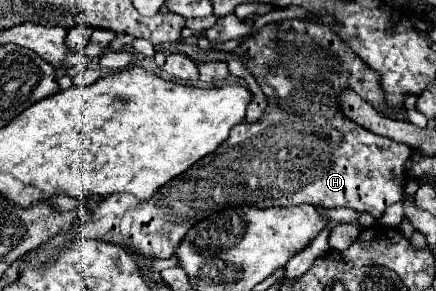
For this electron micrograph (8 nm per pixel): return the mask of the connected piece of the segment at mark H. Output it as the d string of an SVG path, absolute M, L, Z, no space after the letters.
M283 20L283 22L275 22L275 24L267 24L263 26L259 32L255 34L249 34L241 40L241 52L243 52L243 62L245 62L245 68L255 76L257 84L261 86L263 94L267 94L267 108L263 112L263 116L255 122L255 124L237 124L233 130L231 130L231 136L209 156L201 158L197 164L193 164L187 172L179 174L177 178L173 178L171 182L167 182L163 188L159 188L147 202L143 200L135 200L133 194L111 194L107 196L97 208L91 210L91 214L85 214L81 218L81 222L75 226L73 232L67 232L67 234L59 234L55 238L51 238L47 244L39 246L39 250L33 250L29 252L25 264L19 268L19 270L25 270L27 266L41 266L41 264L47 264L53 256L55 256L55 250L57 246L63 246L65 242L73 240L73 238L95 238L95 240L105 240L105 242L113 242L113 244L121 244L121 246L129 246L133 248L135 252L143 254L143 256L151 256L151 258L171 258L179 246L179 242L185 238L187 230L191 230L191 226L195 226L199 220L201 220L201 214L205 212L215 212L215 210L221 210L221 208L227 208L227 206L237 206L237 204L247 204L247 206L255 206L255 208L269 208L269 206L299 206L299 204L321 204L325 208L337 208L337 206L347 206L347 208L353 208L357 212L369 212L373 214L375 218L381 218L383 212L387 210L387 206L395 204L395 202L401 202L403 200L403 190L405 190L405 184L407 184L407 172L405 172L405 162L409 160L409 154L411 154L411 148L405 148L405 146L391 146L391 140L389 138L381 138L381 136L375 136L371 134L371 130L359 126L357 122L351 122L343 112L341 112L341 106L339 106L339 94L345 92L345 90L353 90L355 94L359 94L365 102L369 102L371 106L375 106L379 112L387 114L389 112L389 104L385 100L385 90L381 86L381 78L379 78L379 72L377 70L371 70L371 66L367 66L349 46L347 42L343 42L339 38L339 34L333 34L331 28L323 26L323 24L317 24L313 20Z

